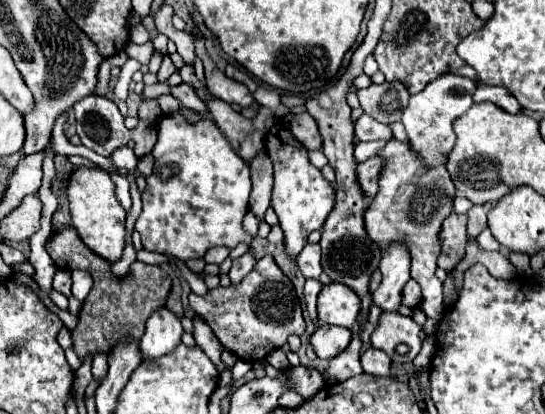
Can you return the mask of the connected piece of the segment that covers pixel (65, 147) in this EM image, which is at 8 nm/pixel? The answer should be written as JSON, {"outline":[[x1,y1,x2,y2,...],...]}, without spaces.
{"outline":[[68,113,58,115,58,119,56,119,56,123,54,123,54,131,52,131,52,145,54,145,54,151,56,151,56,153,78,155,78,147,72,145,72,143,68,141,68,137,64,135,64,131,62,131,66,119,68,119]]}

